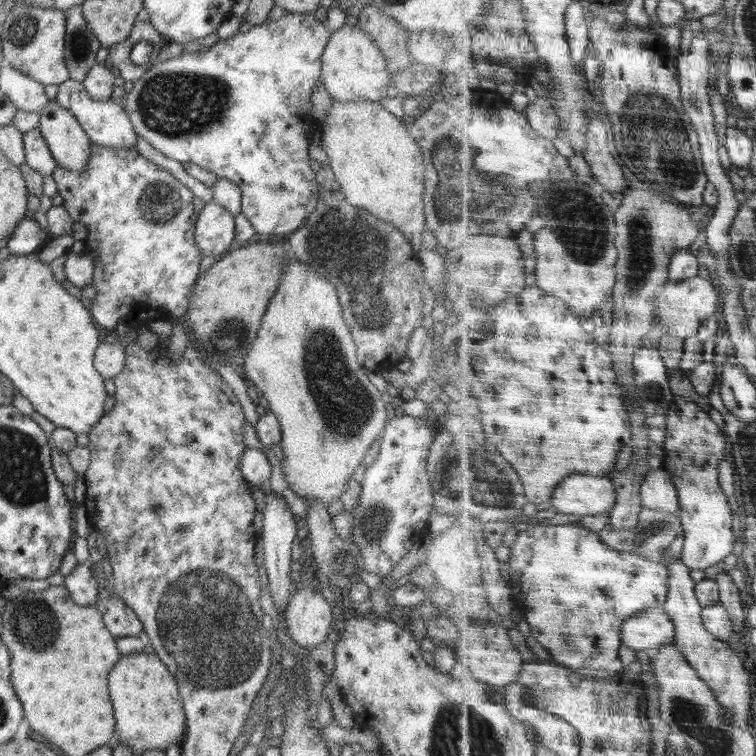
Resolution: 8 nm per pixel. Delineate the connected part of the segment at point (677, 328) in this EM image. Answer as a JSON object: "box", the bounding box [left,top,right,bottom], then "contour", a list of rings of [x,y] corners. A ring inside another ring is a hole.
{"box":[655,277,722,339],"contour":[[[696,277],[680,282],[670,279],[665,287],[658,292],[658,310],[656,310],[658,314],[656,314],[655,321],[658,324],[661,321],[666,324],[666,334],[689,339],[697,336],[706,320],[720,310],[722,301],[720,288],[712,279]]]}

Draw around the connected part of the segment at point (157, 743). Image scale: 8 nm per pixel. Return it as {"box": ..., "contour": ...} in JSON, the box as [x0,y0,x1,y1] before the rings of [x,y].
{"box":[110,652,186,754],"contour":[[[134,652],[120,656],[118,664],[110,670],[110,696],[116,720],[115,740],[126,744],[134,754],[146,750],[164,750],[181,743],[186,734],[186,715],[178,684],[166,665],[156,654]]]}

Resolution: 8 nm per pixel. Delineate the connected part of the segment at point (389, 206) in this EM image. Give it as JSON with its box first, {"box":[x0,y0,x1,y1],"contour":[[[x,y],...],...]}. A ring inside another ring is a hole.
{"box":[320,100,427,252],"contour":[[[333,100],[332,106],[320,124],[321,147],[330,157],[330,168],[342,189],[346,201],[354,207],[366,208],[371,215],[394,224],[411,243],[415,252],[426,243],[422,232],[427,230],[424,214],[424,182],[425,162],[419,144],[407,131],[407,120],[399,119],[384,108],[380,102],[370,100],[352,100],[338,102]]]}

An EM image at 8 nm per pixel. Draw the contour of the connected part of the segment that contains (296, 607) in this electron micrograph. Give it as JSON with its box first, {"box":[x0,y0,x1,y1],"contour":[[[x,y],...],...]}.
{"box":[286,588,332,649],"contour":[[[298,588],[286,608],[287,630],[294,642],[312,649],[322,644],[332,629],[332,609],[320,591]]]}

